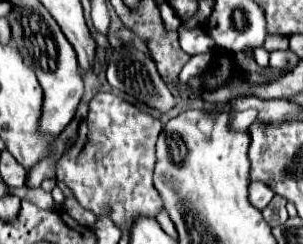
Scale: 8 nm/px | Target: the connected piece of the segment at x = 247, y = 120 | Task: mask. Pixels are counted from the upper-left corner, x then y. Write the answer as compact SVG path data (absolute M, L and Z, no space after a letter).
M255 110L231 112L231 118L229 118L229 130L233 130L233 132L245 132L245 130L253 124L255 116L257 116Z

